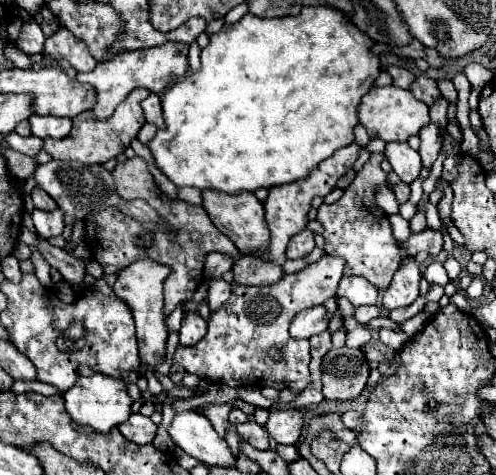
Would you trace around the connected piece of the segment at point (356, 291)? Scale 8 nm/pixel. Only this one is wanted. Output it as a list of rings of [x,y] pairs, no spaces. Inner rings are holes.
[[[345,276],[337,290],[339,296],[345,296],[353,306],[365,306],[365,304],[377,304],[377,290],[359,276]]]

